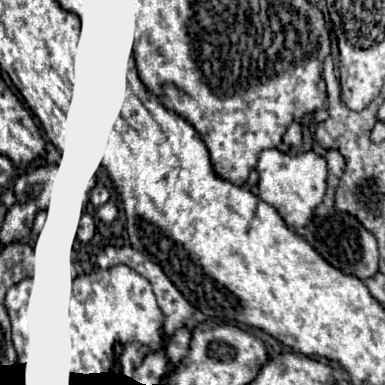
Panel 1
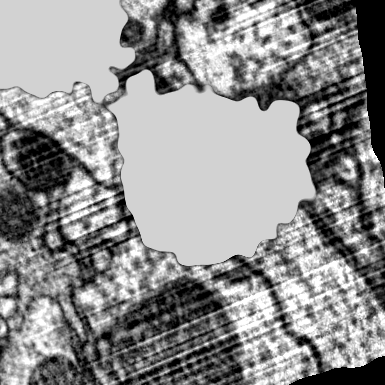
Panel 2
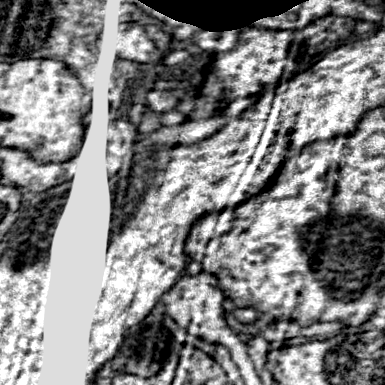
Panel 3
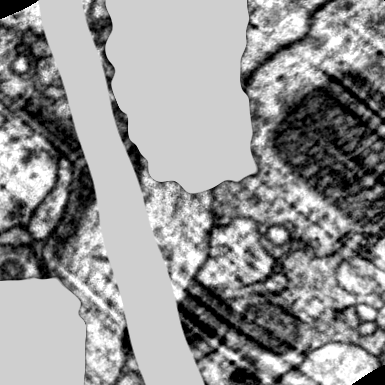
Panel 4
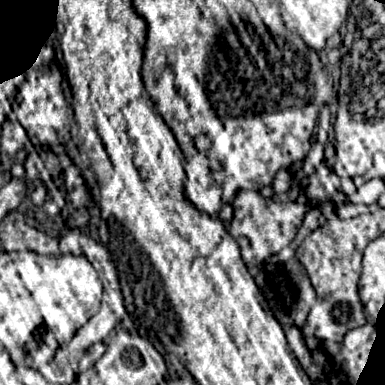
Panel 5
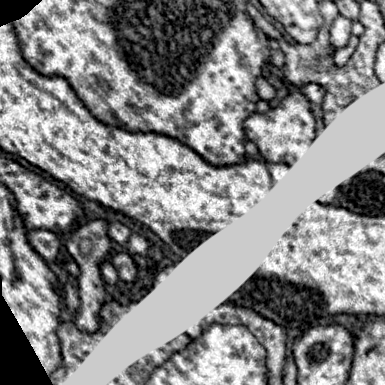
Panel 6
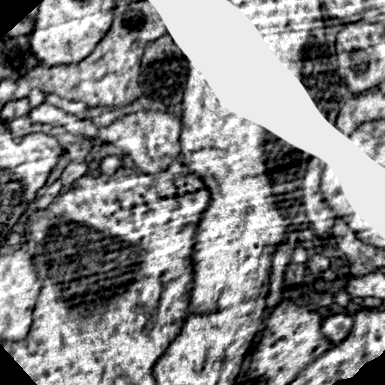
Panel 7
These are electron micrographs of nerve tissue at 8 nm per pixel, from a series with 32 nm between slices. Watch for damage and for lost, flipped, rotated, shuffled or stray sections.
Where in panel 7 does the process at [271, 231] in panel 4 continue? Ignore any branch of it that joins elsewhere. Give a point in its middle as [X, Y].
[108, 167]

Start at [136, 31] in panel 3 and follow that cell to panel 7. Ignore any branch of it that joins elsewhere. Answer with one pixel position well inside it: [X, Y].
[378, 286]

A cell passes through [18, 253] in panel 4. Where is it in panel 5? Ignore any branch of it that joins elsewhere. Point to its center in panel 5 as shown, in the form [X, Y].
[131, 367]

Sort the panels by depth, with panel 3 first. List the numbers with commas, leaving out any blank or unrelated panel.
3, 7, 5, 6, 1, 2, 4

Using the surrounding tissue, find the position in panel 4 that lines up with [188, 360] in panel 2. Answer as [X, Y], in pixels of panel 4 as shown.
[358, 126]

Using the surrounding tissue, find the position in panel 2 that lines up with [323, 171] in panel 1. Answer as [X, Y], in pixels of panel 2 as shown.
[61, 229]

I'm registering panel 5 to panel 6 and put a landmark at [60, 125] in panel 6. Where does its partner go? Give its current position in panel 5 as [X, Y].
[111, 52]

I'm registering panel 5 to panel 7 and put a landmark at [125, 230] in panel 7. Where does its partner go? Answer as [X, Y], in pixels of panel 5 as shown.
[241, 124]

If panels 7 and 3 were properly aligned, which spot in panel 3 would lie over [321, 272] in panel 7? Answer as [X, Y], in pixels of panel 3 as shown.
[164, 91]

